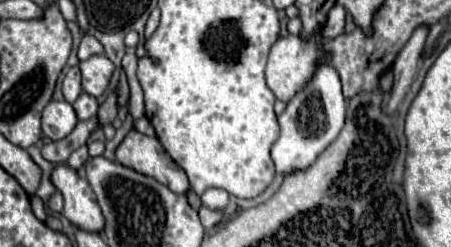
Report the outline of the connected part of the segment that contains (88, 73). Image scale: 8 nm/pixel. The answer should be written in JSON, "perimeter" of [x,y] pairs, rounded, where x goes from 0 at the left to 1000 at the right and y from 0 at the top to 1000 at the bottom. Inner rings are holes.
{"perimeter":[[[202,223],[193,247],[175,255],[180,304],[184,304],[184,368],[193,368],[206,393],[220,393],[255,287],[255,263],[233,223]]]}

